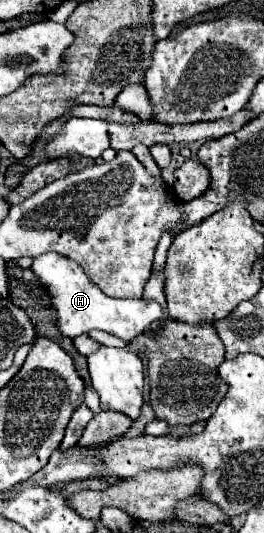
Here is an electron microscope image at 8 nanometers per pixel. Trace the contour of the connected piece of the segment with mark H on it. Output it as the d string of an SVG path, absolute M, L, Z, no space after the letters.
M46 252L42 256L36 256L32 262L32 272L36 278L46 286L46 292L50 296L52 308L58 314L58 332L68 338L76 338L78 334L86 334L92 328L110 332L122 340L132 340L138 334L144 332L144 328L160 320L164 316L164 310L160 304L146 302L146 300L120 300L120 298L108 298L82 270L82 266L62 254Z

